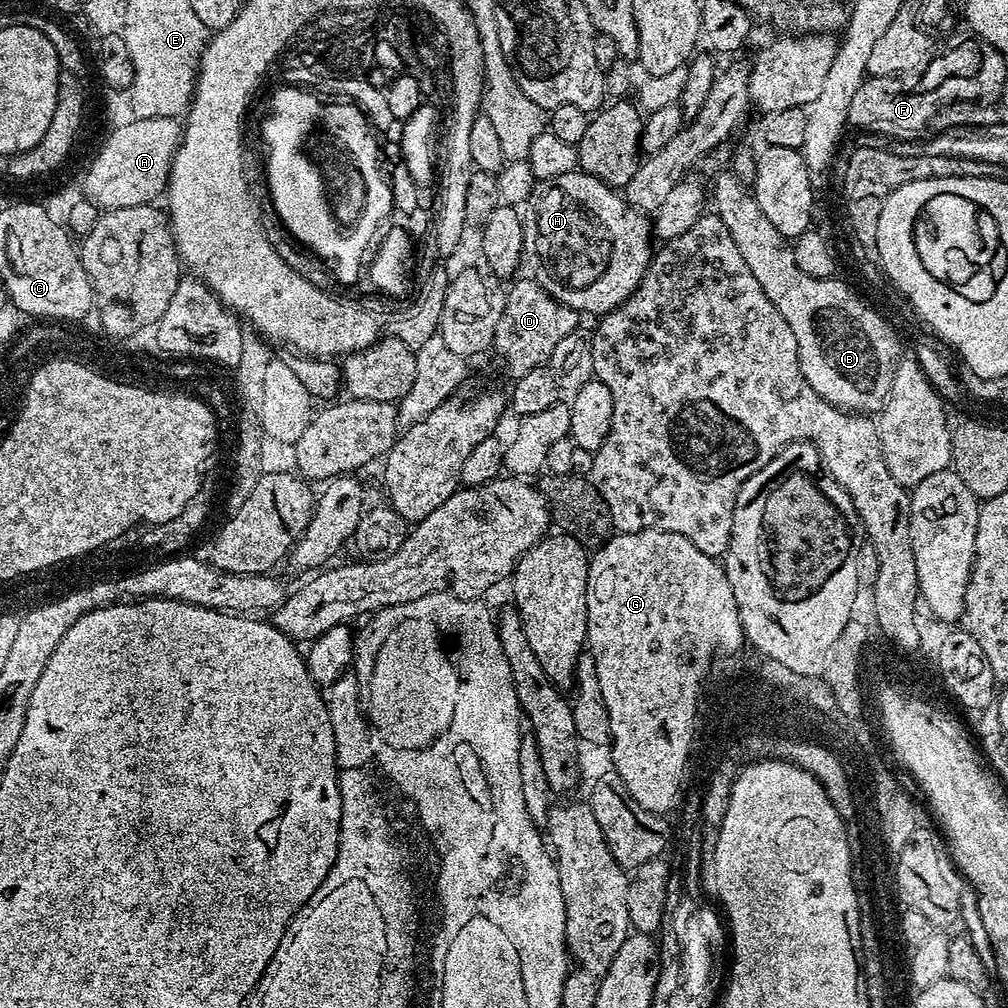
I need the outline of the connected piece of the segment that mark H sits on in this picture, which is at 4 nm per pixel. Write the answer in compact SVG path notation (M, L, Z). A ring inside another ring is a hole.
M577 170L570 174L562 174L558 178L539 181L535 190L532 192L532 197L528 199L522 215L524 217L524 254L530 260L532 256L532 264L536 267L536 272L534 272L535 279L539 280L540 285L557 302L570 306L573 310L581 314L587 314L589 312L592 318L599 318L606 312L613 312L618 305L625 304L634 294L636 287L642 282L649 264L652 263L652 257L654 255L654 247L652 248L652 240L654 241L653 221L645 213L641 212L639 208L632 207L631 203L625 200L623 195L613 185L607 184L605 180L600 180L596 176L591 176L586 171Z

